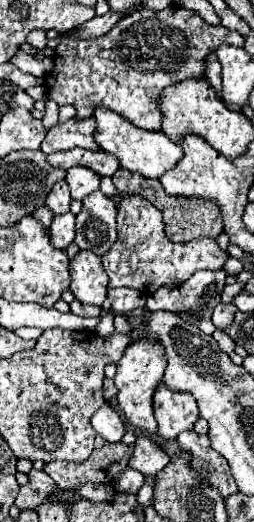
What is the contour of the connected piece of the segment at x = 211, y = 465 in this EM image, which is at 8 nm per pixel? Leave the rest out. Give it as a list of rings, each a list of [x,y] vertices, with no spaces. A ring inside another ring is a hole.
[[[186,430],[176,440],[182,450],[188,450],[192,454],[192,470],[196,470],[196,474],[202,476],[208,484],[216,486],[224,498],[238,492],[238,486],[228,470],[228,464],[210,446],[206,434],[200,436],[194,430]]]

